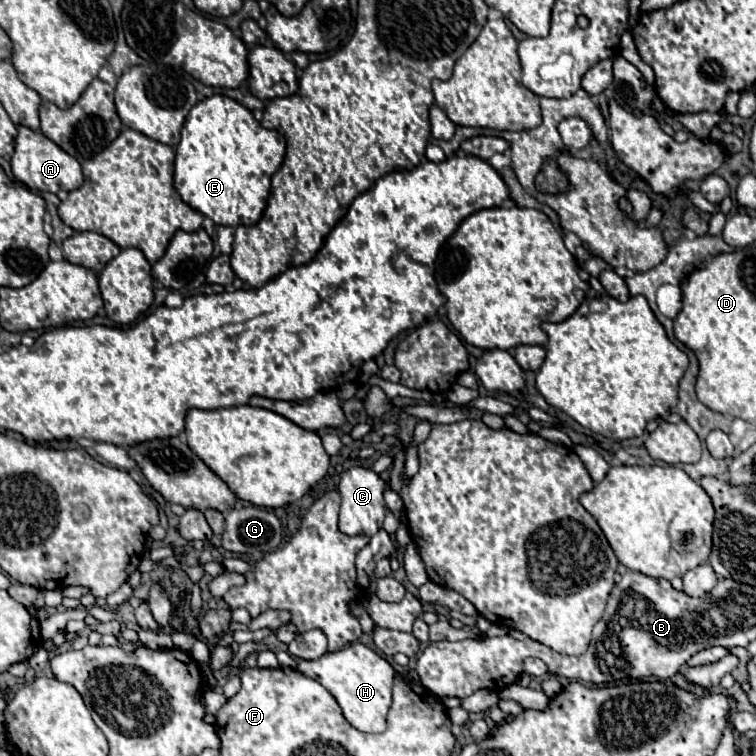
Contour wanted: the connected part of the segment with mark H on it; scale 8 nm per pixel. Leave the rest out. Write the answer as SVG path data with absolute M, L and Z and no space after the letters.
M354 643L336 653L326 653L320 659L300 659L296 669L302 675L324 685L324 689L330 691L330 695L340 705L344 719L358 731L382 733L386 729L386 715L392 701L392 679L396 671L384 657L380 657L362 643Z

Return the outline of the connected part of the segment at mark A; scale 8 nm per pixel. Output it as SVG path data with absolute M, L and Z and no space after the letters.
M18 127L14 155L10 163L14 177L32 191L50 191L50 193L58 193L62 189L74 191L84 183L80 163L66 151L62 151L54 141L46 139L46 135L42 135L40 131L32 131L28 127Z

